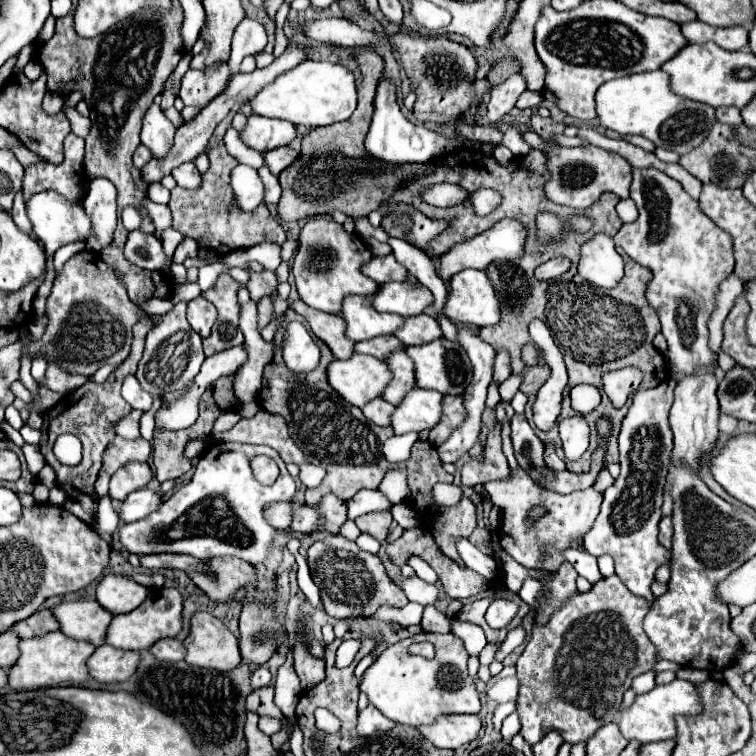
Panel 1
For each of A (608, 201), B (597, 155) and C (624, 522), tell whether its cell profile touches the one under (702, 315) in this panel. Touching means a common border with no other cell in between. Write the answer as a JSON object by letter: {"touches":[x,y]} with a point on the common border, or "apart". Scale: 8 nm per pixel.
{"A":{"touches":[618,230]},"B":{"touches":[631,182]},"C":{"touches":[668,420]}}

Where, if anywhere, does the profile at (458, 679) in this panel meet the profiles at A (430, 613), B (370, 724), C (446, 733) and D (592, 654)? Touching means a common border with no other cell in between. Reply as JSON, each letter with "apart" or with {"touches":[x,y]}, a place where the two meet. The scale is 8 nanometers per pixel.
{"A":{"touches":[436,633]},"B":{"touches":[382,713]},"C":{"touches":[448,713]},"D":"apart"}

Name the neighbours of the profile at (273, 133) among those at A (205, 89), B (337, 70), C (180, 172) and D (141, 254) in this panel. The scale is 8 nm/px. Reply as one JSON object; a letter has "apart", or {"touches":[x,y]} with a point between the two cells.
{"A":"apart","B":{"touches":[276,118]},"C":"apart","D":"apart"}

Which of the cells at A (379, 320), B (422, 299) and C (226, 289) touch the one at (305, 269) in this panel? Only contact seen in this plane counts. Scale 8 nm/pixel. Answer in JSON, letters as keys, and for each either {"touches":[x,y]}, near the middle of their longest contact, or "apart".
{"A":{"touches":[351,294]},"B":{"touches":[374,290]},"C":"apart"}

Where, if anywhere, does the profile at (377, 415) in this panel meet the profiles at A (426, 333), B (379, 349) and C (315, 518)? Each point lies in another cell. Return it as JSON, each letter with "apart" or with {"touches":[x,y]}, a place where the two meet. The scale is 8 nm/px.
{"A":"apart","B":"apart","C":"apart"}

